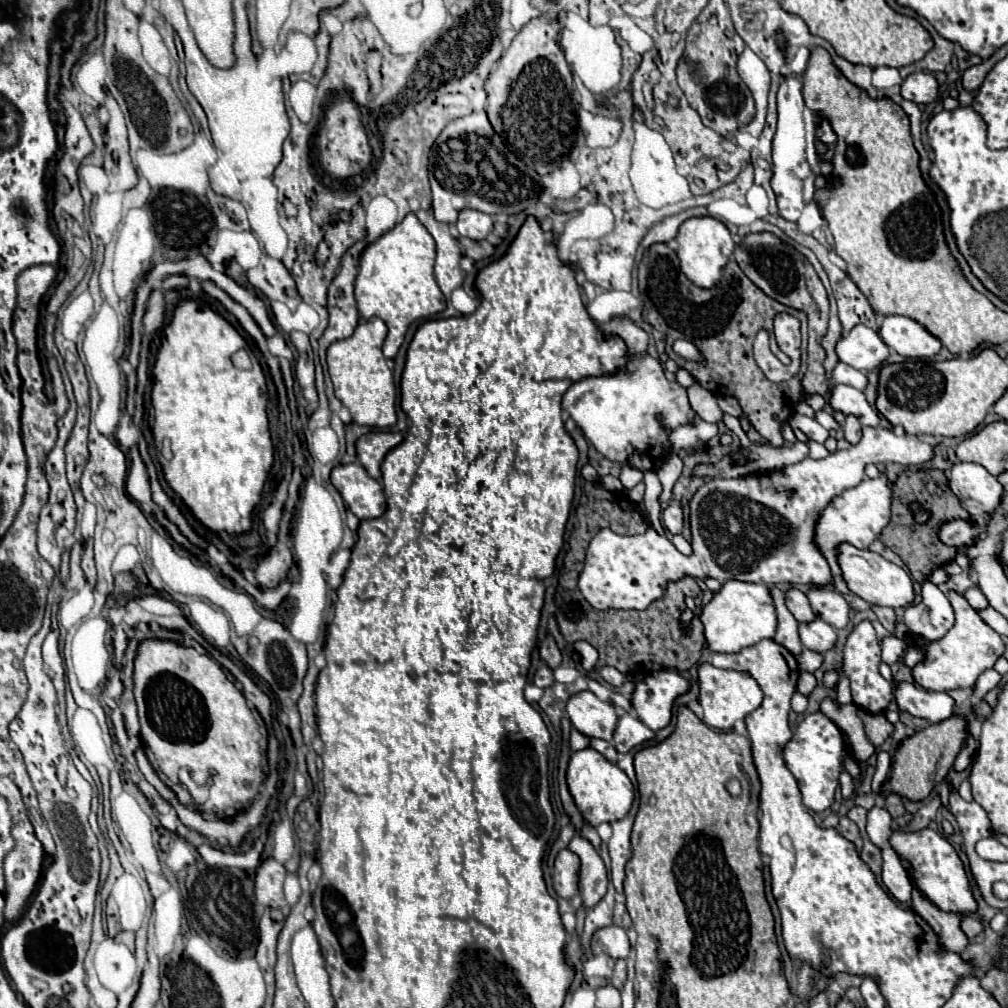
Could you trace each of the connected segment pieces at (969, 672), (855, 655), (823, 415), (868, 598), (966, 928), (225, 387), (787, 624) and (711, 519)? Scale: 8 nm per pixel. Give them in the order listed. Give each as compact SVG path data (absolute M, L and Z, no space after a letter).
M949 592L947 596L955 610L955 626L941 640L923 644L927 656L923 662L919 662L913 668L913 678L919 686L927 690L941 690L941 692L953 688L971 688L979 678L979 674L985 672L987 668L993 668L997 658L1005 652L1001 636L981 620L977 610L973 610L961 594Z
M861 622L853 628L853 632L847 638L847 644L843 648L843 666L833 672L827 672L823 682L829 688L835 688L835 684L839 682L841 676L847 676L851 682L851 694L853 698L861 698L859 708L869 712L869 714L881 714L889 708L891 700L893 700L893 688L891 684L879 674L879 664L881 664L881 646L879 640L875 636L875 630L871 626L871 622Z
M817 410L817 412L815 412L815 420L827 430L838 430L840 428L840 424L836 422L829 412L825 412L825 410Z
M841 544L837 550L839 550L839 564L843 570L843 578L845 578L847 586L851 588L851 592L855 592L859 598L863 598L869 604L889 606L889 608L901 608L901 606L909 606L913 602L913 598L915 598L913 580L901 566L885 560L883 556L879 556L875 552L859 550L851 544Z
M963 916L961 928L963 928L963 932L965 932L967 936L973 936L973 938L975 938L975 936L983 930L983 922L981 922L979 916Z
M185 300L181 302L175 312L173 312L173 320L171 324L165 328L165 336L157 354L157 362L153 368L153 410L155 410L155 424L153 424L153 436L155 436L155 446L157 446L157 454L161 454L161 442L163 438L171 440L171 452L173 458L165 460L163 456L159 456L159 462L163 466L163 474L167 484L173 488L173 492L177 492L181 496L181 500L185 502L185 506L193 512L193 516L211 532L227 532L227 534L245 534L251 530L253 526L253 508L257 506L257 502L261 500L261 492L263 492L263 484L267 480L267 472L273 466L273 444L271 444L271 436L269 436L269 426L267 426L267 384L265 384L265 376L263 370L257 362L257 358L253 358L253 368L251 370L239 370L233 366L231 362L231 354L237 350L247 350L247 342L243 340L243 336L227 322L223 320L217 312L213 312L209 306L197 306L197 302L193 300Z
M771 588L771 596L775 600L775 608L777 608L777 618L779 618L779 626L777 626L777 634L775 634L775 642L781 644L783 648L787 648L793 656L797 656L801 652L801 640L797 634L797 622L793 618L793 614L787 610L785 600L783 600L783 592L777 588Z
M863 428L861 440L847 448L829 454L823 460L805 458L797 464L785 466L781 470L765 470L753 472L743 478L713 478L707 480L691 498L691 554L681 554L666 536L659 535L647 512L643 502L631 502L635 510L639 510L647 520L647 532L641 536L619 536L609 528L597 532L587 548L587 558L583 572L579 576L579 590L585 600L597 610L645 610L651 602L665 596L667 582L681 580L685 576L691 578L717 578L721 584L727 580L741 580L741 582L757 582L775 586L781 582L789 584L803 584L803 586L829 586L833 584L833 574L823 558L819 546L815 546L815 522L819 520L821 510L847 488L857 486L865 477L865 467L869 462L897 462L903 466L915 466L931 460L935 456L935 444L929 438L919 436L897 436L887 428Z

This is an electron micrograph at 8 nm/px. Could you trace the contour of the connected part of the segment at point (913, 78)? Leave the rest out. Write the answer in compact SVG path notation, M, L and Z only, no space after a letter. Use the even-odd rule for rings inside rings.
M913 72L901 84L901 96L915 104L929 104L937 98L937 80L927 72Z

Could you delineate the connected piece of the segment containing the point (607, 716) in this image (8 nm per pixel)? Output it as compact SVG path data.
M583 690L569 698L567 714L573 726L589 738L603 738L611 742L617 726L617 708L607 700L599 700L591 690Z

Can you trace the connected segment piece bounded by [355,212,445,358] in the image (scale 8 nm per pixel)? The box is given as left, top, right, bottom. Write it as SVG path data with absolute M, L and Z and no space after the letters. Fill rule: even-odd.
M411 212L401 224L365 248L355 278L355 298L363 318L381 318L387 324L389 334L383 344L385 358L395 358L403 344L405 332L415 320L429 318L445 310L445 296L435 282L433 262L435 240Z

